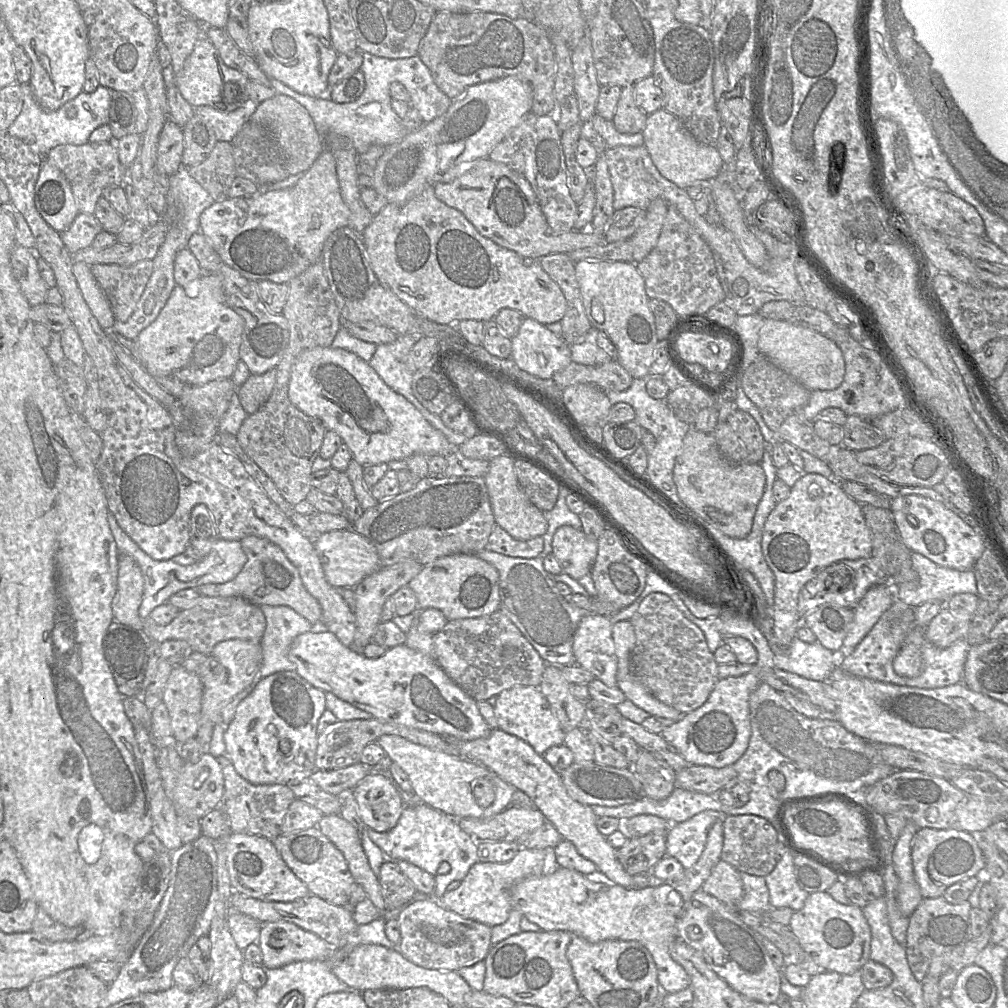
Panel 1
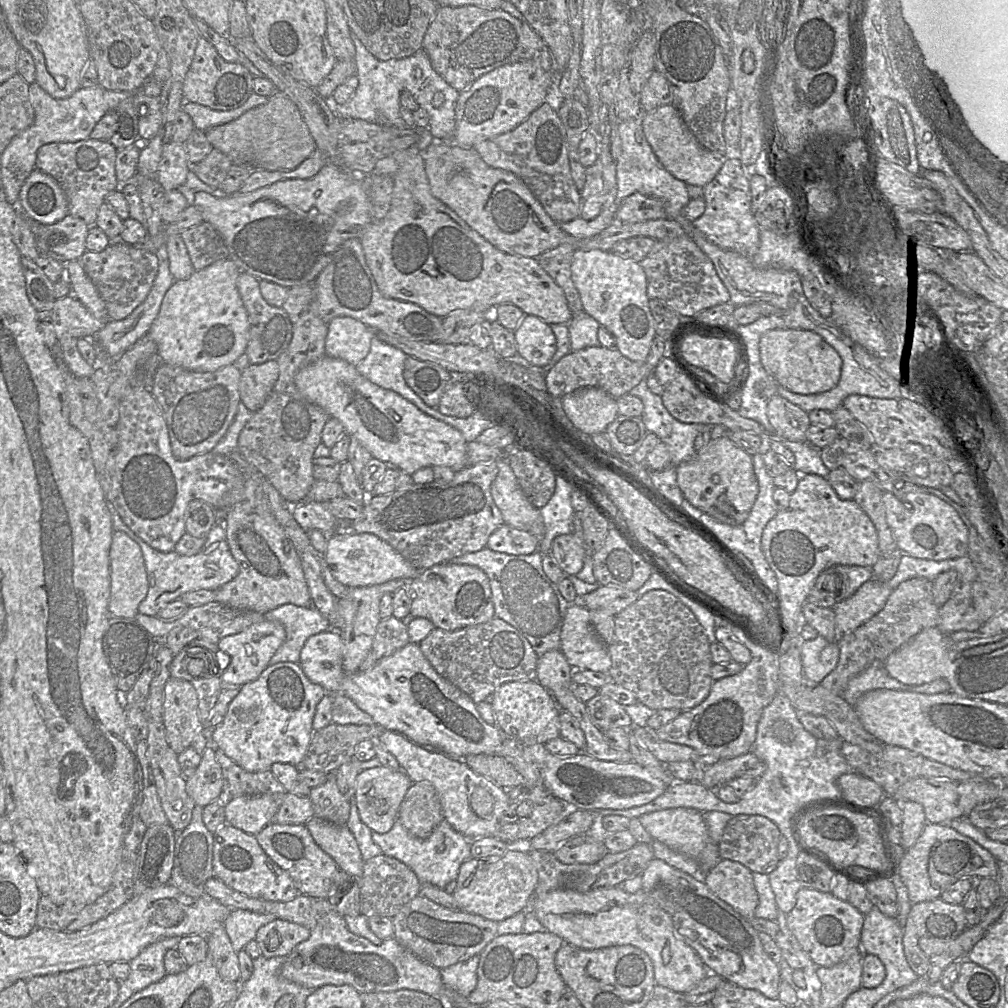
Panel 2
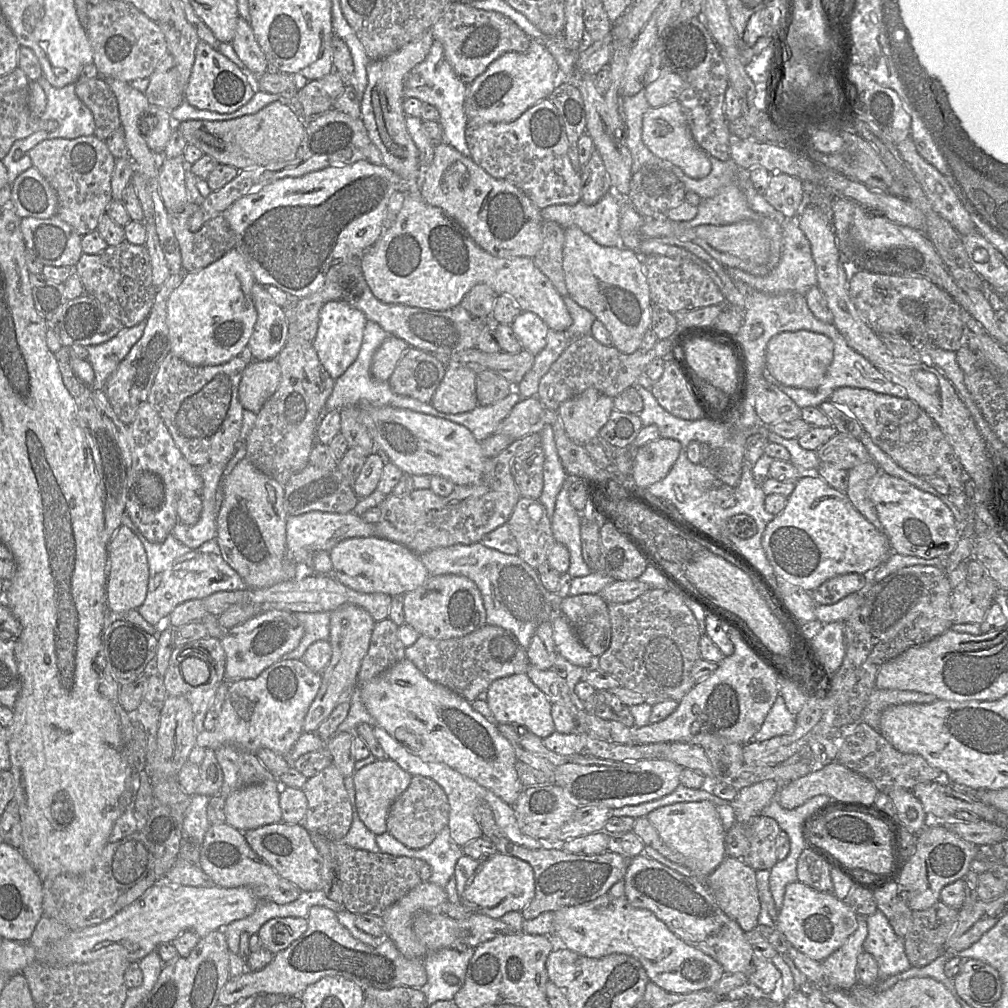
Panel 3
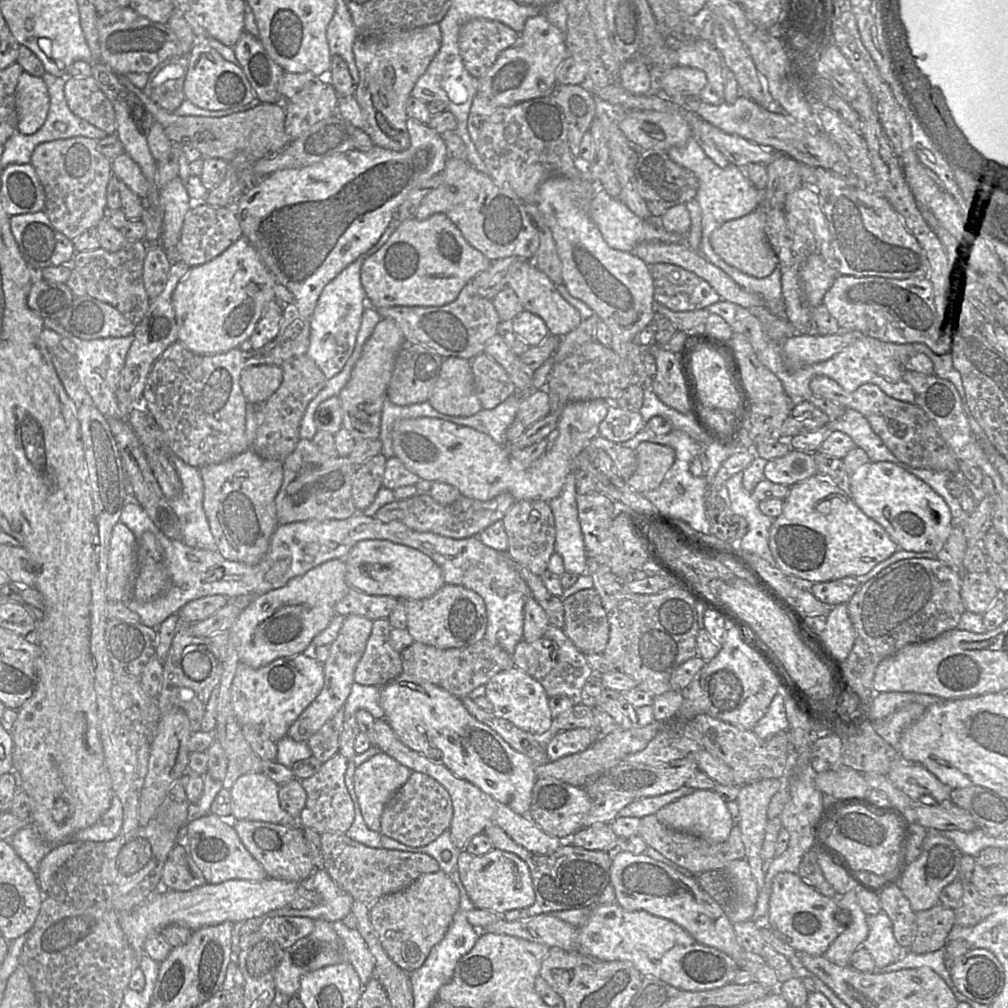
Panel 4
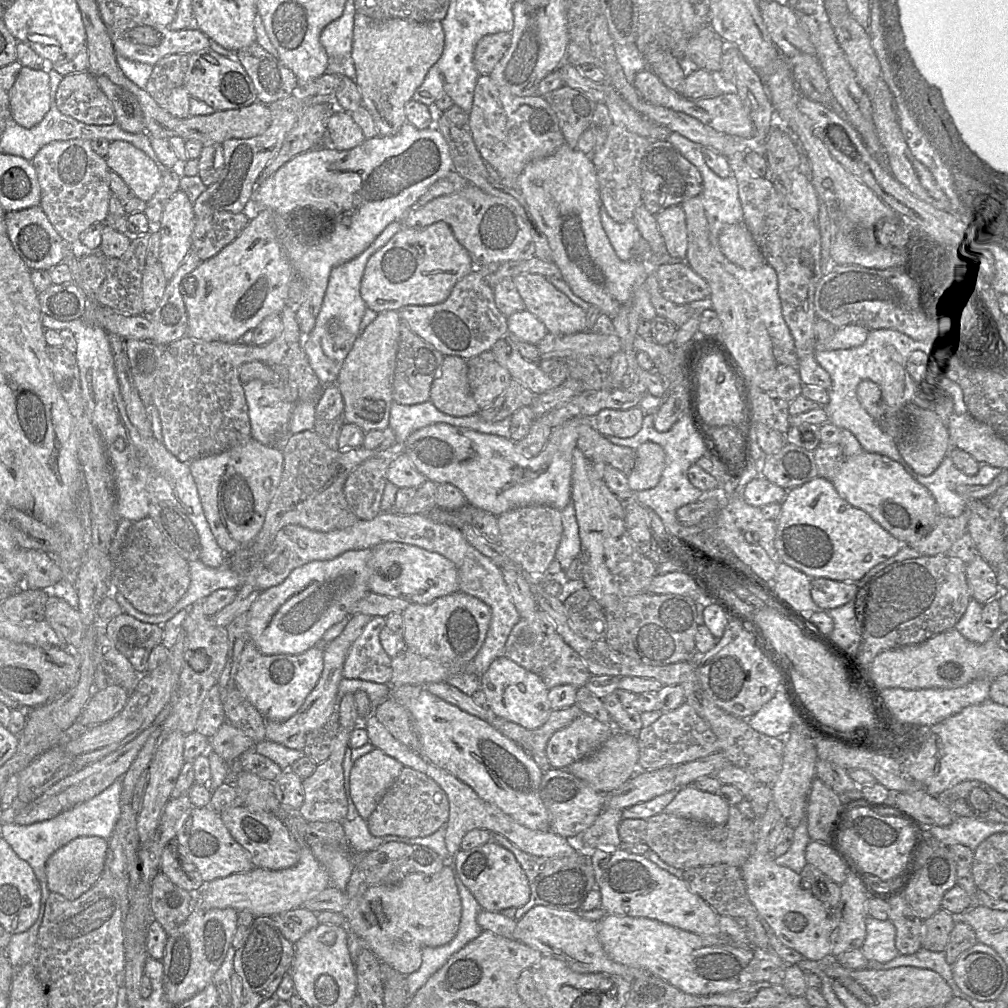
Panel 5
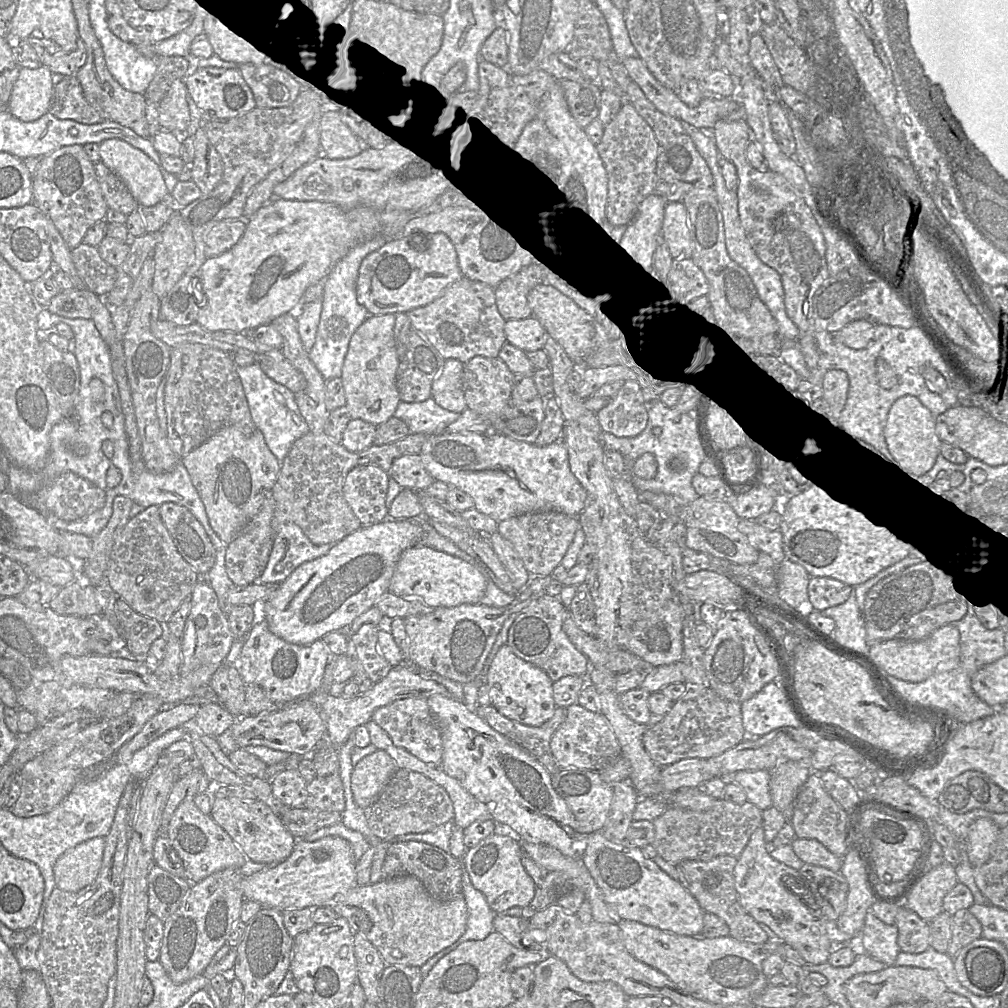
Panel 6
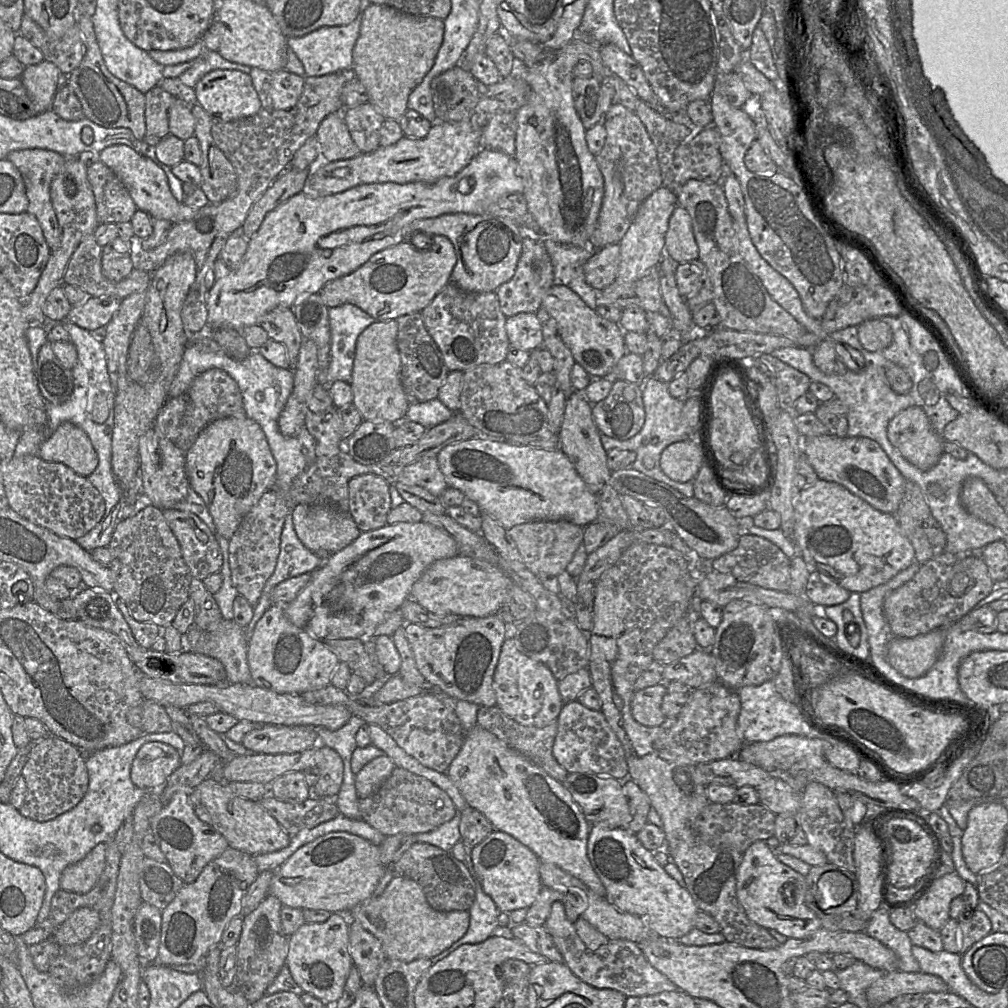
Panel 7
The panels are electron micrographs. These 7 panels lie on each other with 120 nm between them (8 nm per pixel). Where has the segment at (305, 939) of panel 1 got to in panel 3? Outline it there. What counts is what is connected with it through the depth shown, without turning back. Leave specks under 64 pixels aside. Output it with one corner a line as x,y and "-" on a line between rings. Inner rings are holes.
280,917
267,921
257,934
261,946
275,955
300,938
307,928
307,917

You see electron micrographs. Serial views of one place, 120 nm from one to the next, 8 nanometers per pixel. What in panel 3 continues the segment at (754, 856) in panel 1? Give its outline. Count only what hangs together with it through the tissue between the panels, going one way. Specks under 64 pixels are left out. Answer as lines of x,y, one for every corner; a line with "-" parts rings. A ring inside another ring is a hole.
767,816
735,822
725,835
726,856
738,859
755,871
770,871
778,861
776,841
780,831
775,819

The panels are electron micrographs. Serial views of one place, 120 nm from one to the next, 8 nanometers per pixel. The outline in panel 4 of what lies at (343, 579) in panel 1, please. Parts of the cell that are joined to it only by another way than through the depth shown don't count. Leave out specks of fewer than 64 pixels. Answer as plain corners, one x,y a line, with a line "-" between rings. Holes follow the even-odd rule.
389,540
359,541
343,560
347,584
368,595
387,595
402,601
420,600
431,597
445,584
442,569
429,556

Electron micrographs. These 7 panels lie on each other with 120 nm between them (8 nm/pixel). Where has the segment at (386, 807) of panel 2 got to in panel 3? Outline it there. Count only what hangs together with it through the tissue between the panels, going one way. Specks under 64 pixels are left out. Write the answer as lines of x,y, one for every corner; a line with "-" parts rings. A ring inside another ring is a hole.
377,759
354,773
354,785
358,815
364,825
375,835
387,831
387,817
394,801
408,788
412,775
396,762

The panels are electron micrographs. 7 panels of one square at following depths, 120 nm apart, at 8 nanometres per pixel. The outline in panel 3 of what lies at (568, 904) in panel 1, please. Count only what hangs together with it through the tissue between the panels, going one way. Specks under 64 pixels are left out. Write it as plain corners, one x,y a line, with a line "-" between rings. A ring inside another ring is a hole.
609,893
573,906
564,906
554,913
554,937
557,943
590,958
601,958
609,954
625,954
636,958
645,969
649,981
672,993
690,993
710,989
725,973
723,967
712,957
685,943
672,933
653,912
630,904
625,896
614,897

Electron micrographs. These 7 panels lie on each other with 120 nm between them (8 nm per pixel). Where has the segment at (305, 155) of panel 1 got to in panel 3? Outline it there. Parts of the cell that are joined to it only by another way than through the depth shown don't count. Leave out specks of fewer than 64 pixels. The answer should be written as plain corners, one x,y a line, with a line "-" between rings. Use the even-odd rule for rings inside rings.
282,100
271,102
255,114
230,120
187,120
174,124
188,144
196,146
218,163
238,170
293,159
304,139
305,126
305,122

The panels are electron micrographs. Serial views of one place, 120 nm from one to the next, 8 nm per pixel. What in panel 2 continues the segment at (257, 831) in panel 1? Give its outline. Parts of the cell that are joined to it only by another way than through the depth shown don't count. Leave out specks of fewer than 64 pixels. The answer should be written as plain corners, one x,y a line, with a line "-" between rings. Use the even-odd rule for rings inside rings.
218,748
215,757
223,774
223,787
217,801
224,809
230,801
241,796
271,794
282,802
287,792
271,770
248,772

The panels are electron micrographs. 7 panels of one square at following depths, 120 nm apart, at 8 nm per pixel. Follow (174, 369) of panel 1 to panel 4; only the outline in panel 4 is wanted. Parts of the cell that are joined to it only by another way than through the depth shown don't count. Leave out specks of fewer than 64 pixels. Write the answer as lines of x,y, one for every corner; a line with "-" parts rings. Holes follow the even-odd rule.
246,236
222,254
191,267
172,294
178,341
194,353
214,355
239,347
249,339
264,307
275,300
276,281

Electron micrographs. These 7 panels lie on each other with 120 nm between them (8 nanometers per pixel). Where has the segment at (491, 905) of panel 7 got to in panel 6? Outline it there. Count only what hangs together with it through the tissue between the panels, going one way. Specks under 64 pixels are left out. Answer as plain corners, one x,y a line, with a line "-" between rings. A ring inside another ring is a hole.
459,859
459,861
462,870
463,895
468,911
466,929
452,945
435,954
420,967
423,978
443,956
461,943
468,940
483,940
494,930
493,920
497,913
489,906
483,893
473,886
464,861
462,859

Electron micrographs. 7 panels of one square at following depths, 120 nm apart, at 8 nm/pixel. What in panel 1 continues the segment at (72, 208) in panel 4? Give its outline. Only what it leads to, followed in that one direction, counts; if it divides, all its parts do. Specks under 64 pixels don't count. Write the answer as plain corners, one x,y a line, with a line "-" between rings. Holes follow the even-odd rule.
114,141
83,145
63,144
52,148
45,159
56,166
71,186
78,210
94,214
102,190
109,186
122,186
127,181
127,171
121,165

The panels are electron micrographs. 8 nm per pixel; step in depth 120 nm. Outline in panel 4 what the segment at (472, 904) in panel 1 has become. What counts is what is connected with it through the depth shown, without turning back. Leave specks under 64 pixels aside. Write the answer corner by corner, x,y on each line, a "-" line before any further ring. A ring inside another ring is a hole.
493,848
482,855
461,850
457,870
468,897
477,909
503,915
513,909
523,909
535,901
533,882
528,865
517,855

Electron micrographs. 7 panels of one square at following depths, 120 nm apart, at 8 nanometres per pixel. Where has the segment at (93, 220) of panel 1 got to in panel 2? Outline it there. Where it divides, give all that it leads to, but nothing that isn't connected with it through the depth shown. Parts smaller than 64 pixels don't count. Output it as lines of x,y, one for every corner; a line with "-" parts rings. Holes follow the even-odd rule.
70,214
55,224
36,226
34,231
38,252
63,265
78,260
87,250
85,241
89,228
81,218

